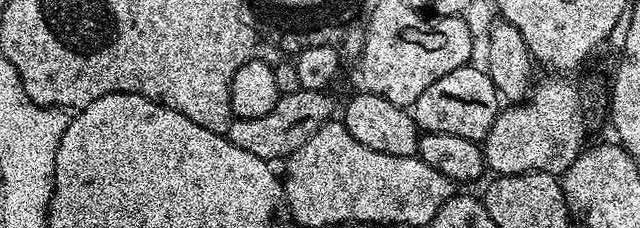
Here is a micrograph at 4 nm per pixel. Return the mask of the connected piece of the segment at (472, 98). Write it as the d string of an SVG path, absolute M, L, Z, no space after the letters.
M468 66L437 78L421 98L413 105L415 125L423 132L457 134L457 138L469 138L476 142L486 141L493 122L501 111L501 97L482 67Z

